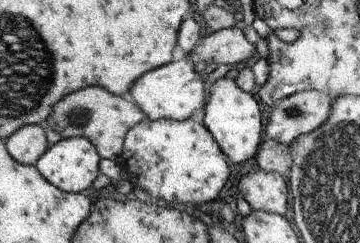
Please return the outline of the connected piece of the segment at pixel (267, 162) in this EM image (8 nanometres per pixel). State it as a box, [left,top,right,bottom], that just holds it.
[254,138,293,177]

